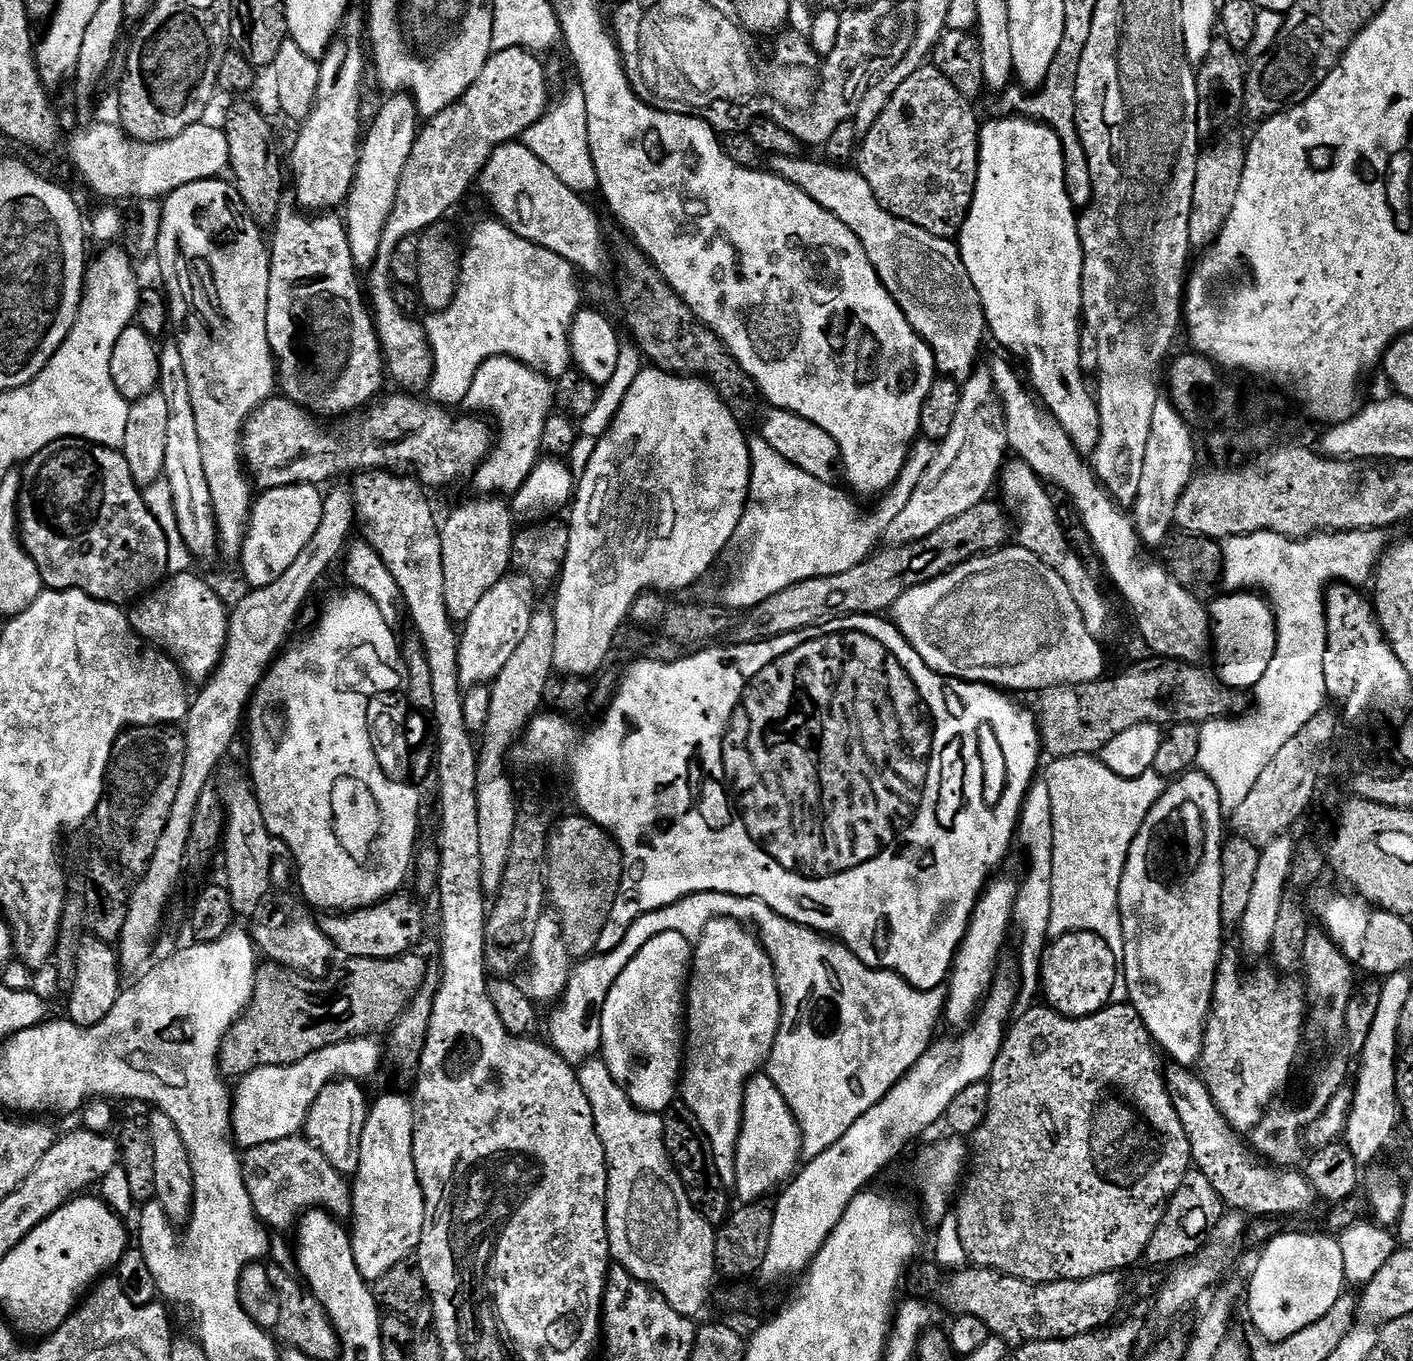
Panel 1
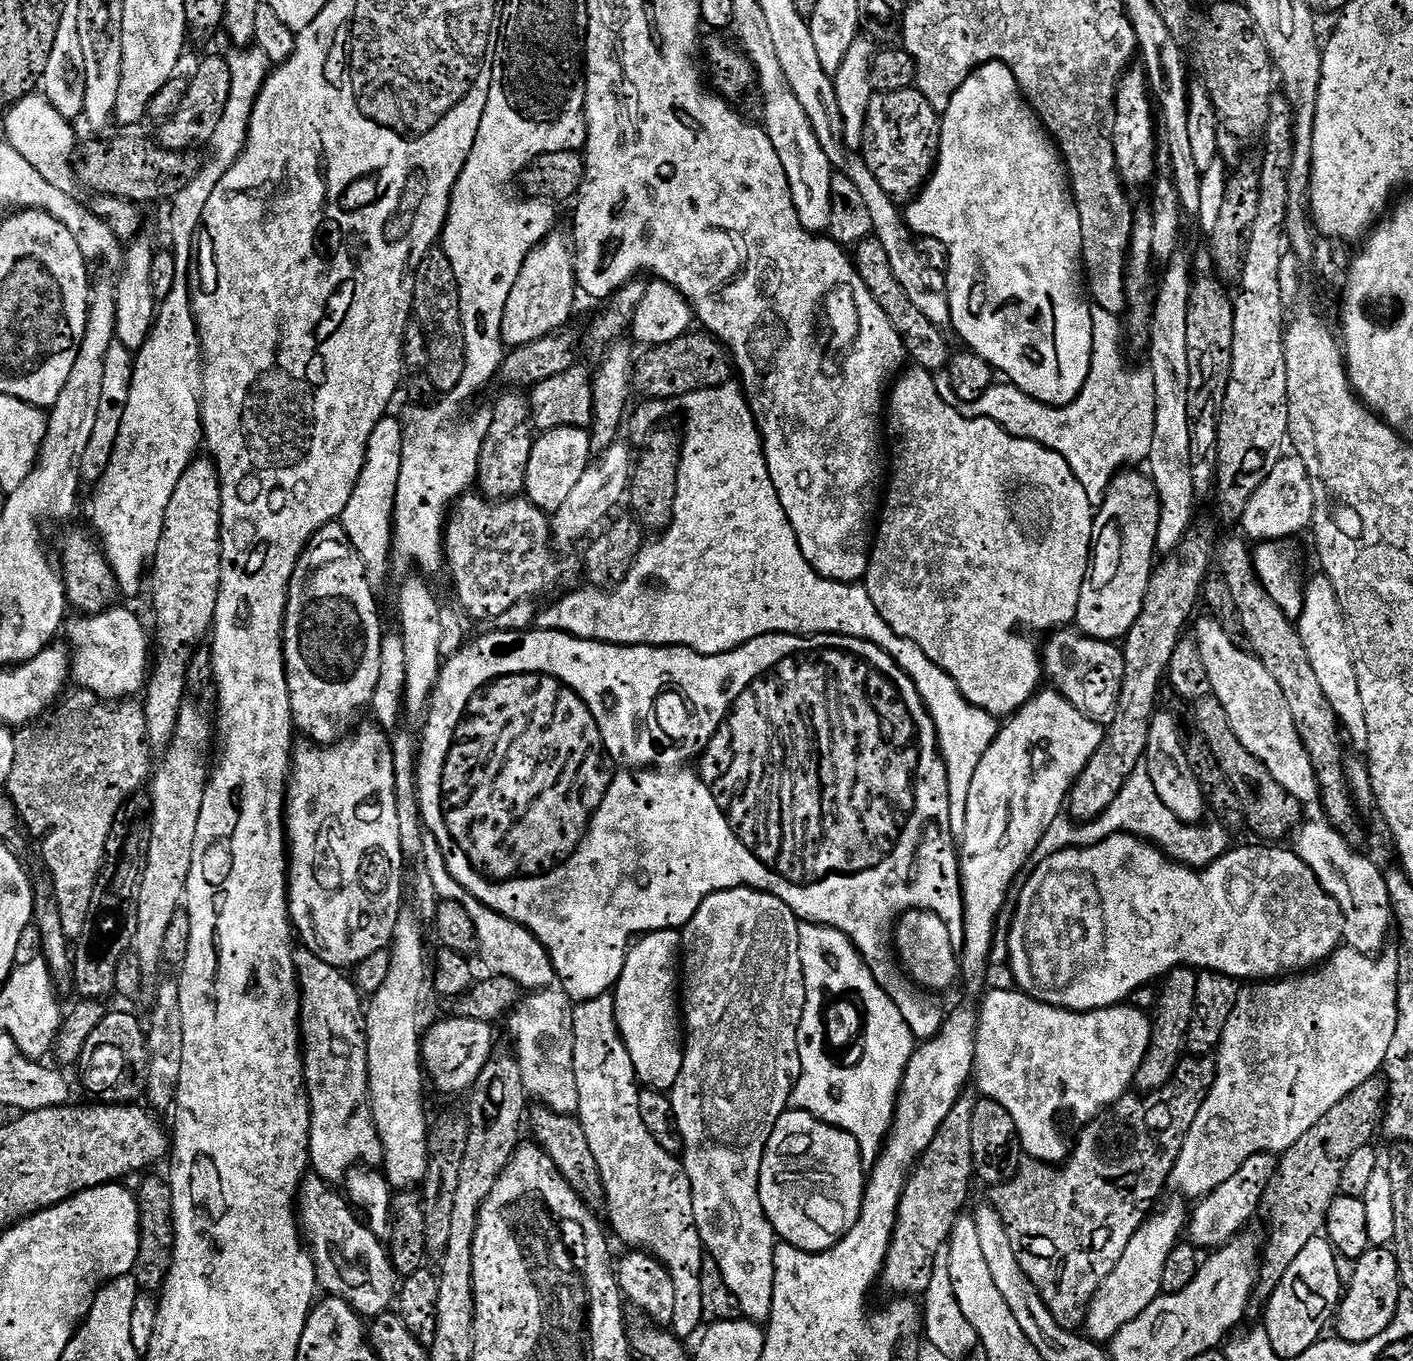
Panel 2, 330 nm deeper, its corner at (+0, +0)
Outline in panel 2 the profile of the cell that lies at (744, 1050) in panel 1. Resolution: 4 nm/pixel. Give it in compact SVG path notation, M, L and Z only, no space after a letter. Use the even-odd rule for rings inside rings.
M728 888L725 892L715 892L707 896L702 906L694 914L690 923L682 929L682 1024L686 1029L684 1038L684 1061L682 1074L678 1074L678 1082L674 1082L670 1093L672 1099L672 1116L676 1119L676 1128L684 1139L684 1156L682 1163L684 1172L692 1187L692 1201L694 1202L694 1218L700 1231L700 1240L703 1242L711 1263L722 1270L722 1278L726 1278L726 1286L738 1298L738 1306L743 1319L753 1322L767 1322L772 1316L774 1302L774 1258L778 1254L778 1237L772 1224L766 1218L764 1207L760 1201L760 1171L762 1158L766 1146L770 1142L770 1134L778 1122L778 1118L789 1107L790 1088L784 1085L788 1076L780 1072L776 1076L776 1039L784 1032L784 1023L792 1016L792 1007L803 1010L806 1006L806 986L802 974L802 958L798 946L798 930L801 921L777 896L769 892L758 892L754 888Z

